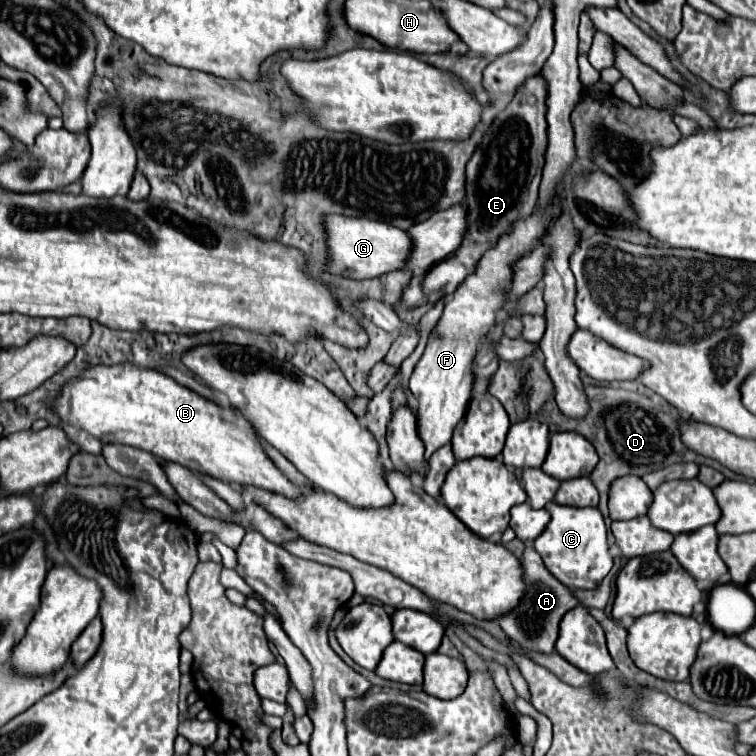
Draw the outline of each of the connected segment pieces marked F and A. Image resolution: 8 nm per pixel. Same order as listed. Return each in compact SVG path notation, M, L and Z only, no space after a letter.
M552 206L548 210L534 210L532 216L518 220L514 224L514 230L510 230L510 234L504 234L498 240L498 246L494 246L494 250L486 252L486 256L478 262L476 272L470 278L466 278L462 286L458 286L452 300L444 306L444 314L436 324L440 338L428 340L426 350L420 362L416 364L408 384L410 392L418 400L418 436L422 438L426 448L424 462L428 462L430 456L440 446L450 444L454 426L466 414L470 402L470 390L474 384L472 360L478 350L480 338L494 324L496 310L500 310L502 304L506 302L504 290L506 290L506 282L510 282L512 262L532 250L534 240L538 240L544 234L544 230L550 226L558 210L560 210L558 206Z
M526 542L526 550L524 550L520 562L522 562L522 568L524 568L522 580L526 584L524 596L522 596L522 600L516 608L498 616L498 624L508 634L508 638L512 642L520 644L522 648L526 648L530 652L540 652L540 654L552 654L554 644L558 640L560 620L568 610L578 606L578 598L574 596L574 592L568 586L562 586L562 582L558 582L546 570L540 554L534 550L534 546L530 542Z

